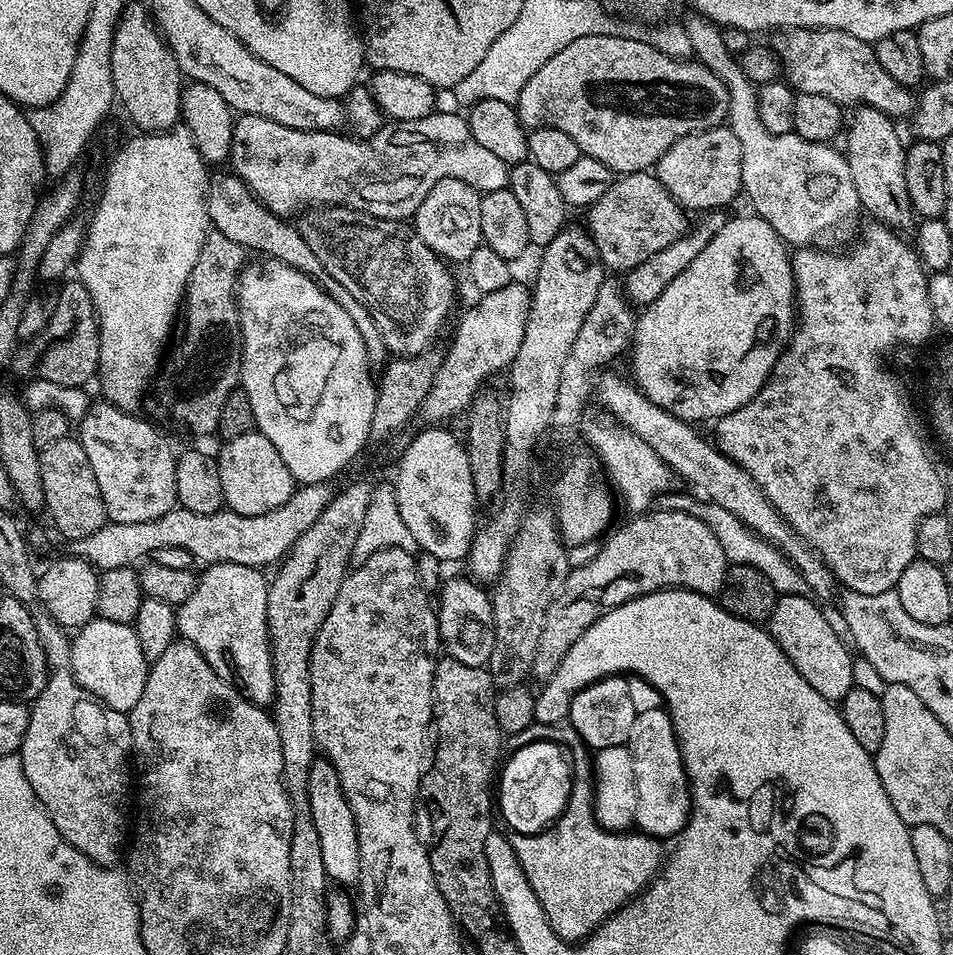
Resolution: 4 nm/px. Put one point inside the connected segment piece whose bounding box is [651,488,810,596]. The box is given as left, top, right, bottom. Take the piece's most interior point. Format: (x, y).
(741, 545)

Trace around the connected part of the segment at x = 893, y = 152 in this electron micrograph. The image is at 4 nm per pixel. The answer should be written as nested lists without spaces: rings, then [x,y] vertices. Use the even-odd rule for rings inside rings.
[[[867,106],[857,107],[853,112],[856,113],[846,124],[846,155],[850,178],[854,178],[854,190],[858,190],[860,207],[865,213],[870,212],[875,221],[887,224],[893,230],[911,229],[914,213],[906,190],[906,144],[900,141],[897,121]]]

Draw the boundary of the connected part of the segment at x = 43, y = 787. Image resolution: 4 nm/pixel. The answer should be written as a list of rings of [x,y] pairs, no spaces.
[[[43,610],[33,611],[32,617],[50,671],[46,686],[30,704],[30,727],[26,730],[26,738],[18,753],[22,770],[46,814],[50,814],[54,826],[58,826],[58,834],[62,834],[62,838],[66,838],[74,850],[86,854],[86,858],[101,868],[111,868],[121,863],[130,840],[128,756],[130,760],[132,731],[128,717],[100,703],[77,682],[76,675],[72,673],[72,636],[64,627]]]

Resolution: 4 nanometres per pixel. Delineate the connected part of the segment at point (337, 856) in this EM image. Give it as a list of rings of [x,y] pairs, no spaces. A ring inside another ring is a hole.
[[[317,758],[312,764],[308,783],[308,801],[310,818],[314,818],[314,827],[318,830],[318,843],[322,846],[322,866],[326,866],[329,881],[333,885],[359,885],[360,851],[358,834],[354,826],[354,814],[350,814],[350,806],[346,802],[346,794],[342,790],[338,772],[326,759]]]

